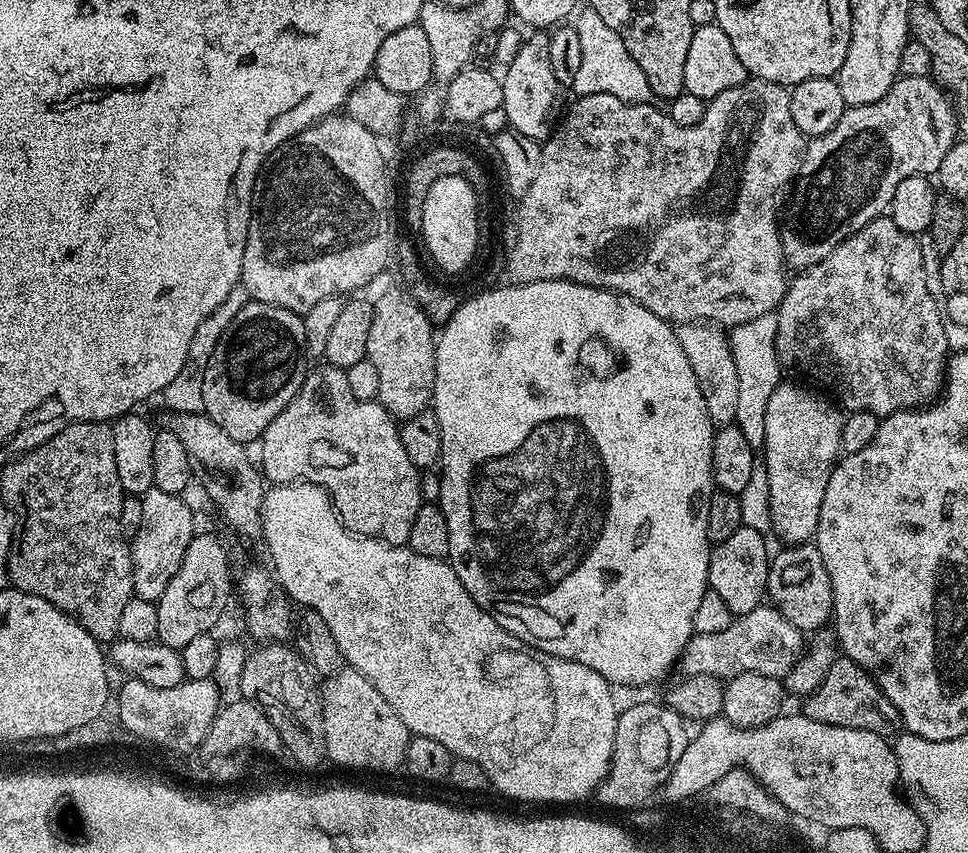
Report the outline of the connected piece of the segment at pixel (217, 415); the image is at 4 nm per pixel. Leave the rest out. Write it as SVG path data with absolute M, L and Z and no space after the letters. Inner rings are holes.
M249 299L242 306L242 310L234 314L230 326L226 326L226 330L218 338L218 346L214 346L214 354L210 354L210 362L203 370L204 415L222 426L222 430L226 430L226 434L230 434L230 438L234 438L239 444L247 445L248 440L259 441L266 426L270 426L270 422L274 422L278 414L282 414L284 407L292 401L294 394L298 394L302 386L306 375L305 346L306 326L301 313Z

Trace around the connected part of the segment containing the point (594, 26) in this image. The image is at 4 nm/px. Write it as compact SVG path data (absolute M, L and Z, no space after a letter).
M590 7L579 13L578 27L582 38L582 62L578 65L578 74L574 74L574 82L570 86L576 96L586 94L614 94L614 98L622 98L627 104L646 104L653 99L650 82L646 82L646 74L642 74L642 66L630 58L630 50L622 42L600 15Z

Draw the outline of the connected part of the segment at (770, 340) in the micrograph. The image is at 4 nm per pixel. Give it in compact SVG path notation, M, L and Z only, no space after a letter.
M775 312L758 314L758 318L750 318L750 322L742 322L727 333L734 370L738 370L738 414L734 424L742 430L746 442L750 442L753 450L764 447L766 404L770 394L782 383L782 365L776 357L777 334L778 318Z

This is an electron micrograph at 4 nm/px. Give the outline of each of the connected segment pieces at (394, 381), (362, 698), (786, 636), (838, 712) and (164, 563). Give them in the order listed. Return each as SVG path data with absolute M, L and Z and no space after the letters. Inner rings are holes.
M388 292L374 300L366 359L378 369L378 403L392 417L406 421L431 405L438 336L412 297L400 292Z
M345 667L323 681L320 700L324 703L322 718L329 761L333 760L344 768L369 768L372 772L388 772L391 768L399 769L403 765L410 739L406 722L398 718L394 706L390 706L390 702L386 702L386 698L382 698L378 690L374 690L374 686L365 676L358 674L353 668Z
M761 606L750 610L750 614L735 617L732 624L718 634L694 634L680 655L678 668L684 676L710 674L731 678L749 672L783 678L796 665L805 648L805 633L786 622L777 608Z
M841 655L826 670L822 686L814 690L803 701L802 712L811 719L830 726L852 727L854 730L887 733L888 724L897 723L896 708L884 697L875 679L862 666L858 666L850 657Z
M156 487L145 492L142 497L142 526L138 534L131 537L132 550L132 590L143 600L160 600L174 574L180 568L194 535L192 529L192 508L184 501L183 495L166 494L166 490Z

